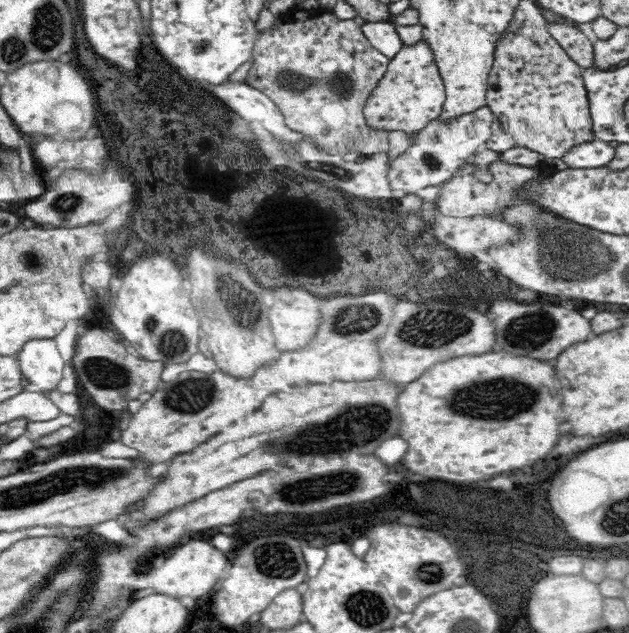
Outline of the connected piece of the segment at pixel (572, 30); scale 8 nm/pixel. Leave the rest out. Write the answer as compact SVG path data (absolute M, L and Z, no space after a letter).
M560 19L548 23L547 26L550 35L581 68L596 68L593 44L577 24Z

